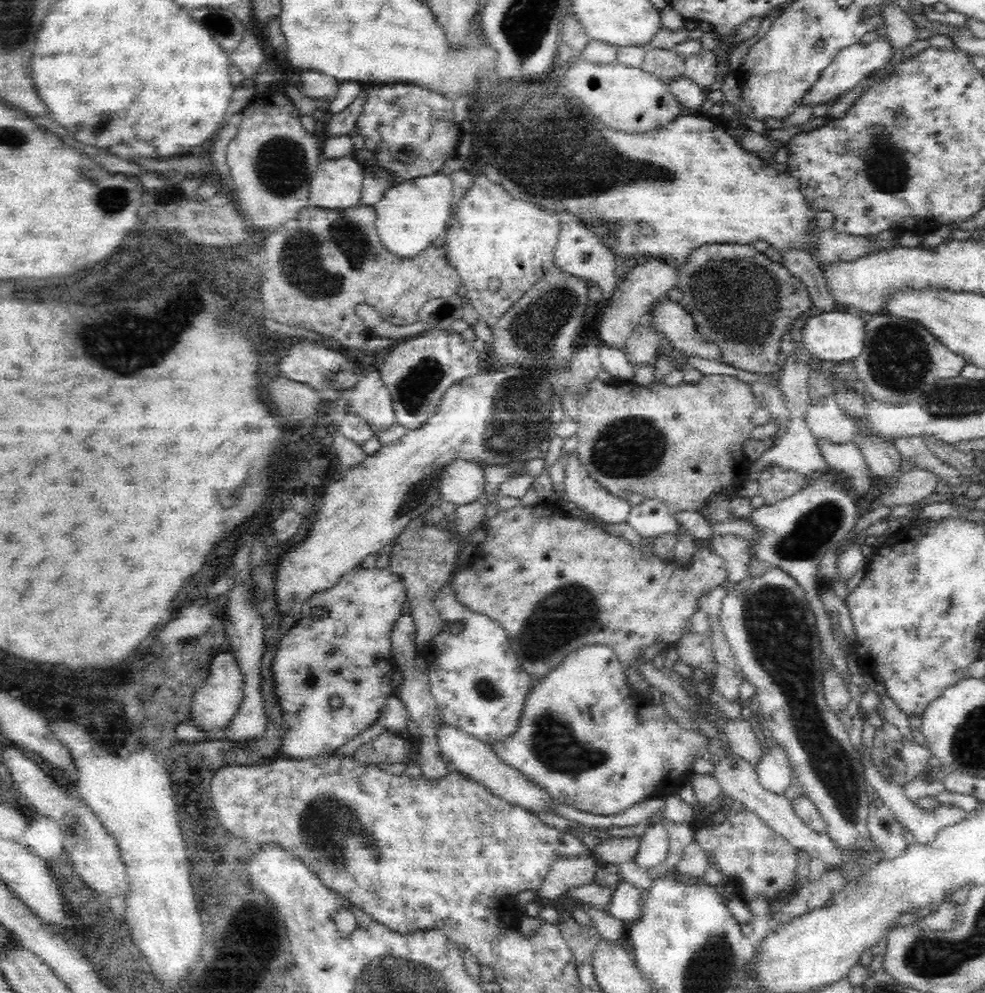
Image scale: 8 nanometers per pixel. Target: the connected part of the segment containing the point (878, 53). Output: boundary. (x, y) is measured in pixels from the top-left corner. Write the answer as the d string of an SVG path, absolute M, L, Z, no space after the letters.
M886 38L874 40L872 44L860 45L860 43L852 48L843 50L838 54L836 60L830 63L820 74L814 84L810 85L796 100L793 102L793 108L816 108L816 106L824 106L828 102L833 102L845 92L853 88L868 73L876 67L886 63L887 58L887 41Z

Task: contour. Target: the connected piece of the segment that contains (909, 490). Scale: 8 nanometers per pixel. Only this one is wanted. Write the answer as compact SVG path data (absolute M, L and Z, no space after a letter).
M914 464L902 476L902 482L897 484L896 490L890 495L890 490L882 488L882 494L871 504L872 508L880 505L904 504L913 505L914 502L932 493L939 481L938 474L928 468L920 468Z

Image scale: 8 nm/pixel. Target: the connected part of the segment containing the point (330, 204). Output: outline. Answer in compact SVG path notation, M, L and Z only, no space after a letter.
M354 156L324 158L308 185L308 204L324 209L344 209L359 204L363 166Z

